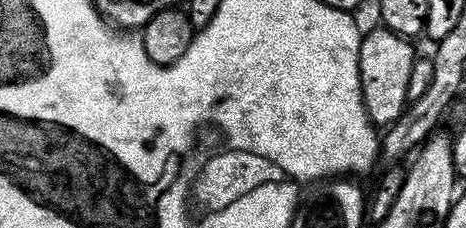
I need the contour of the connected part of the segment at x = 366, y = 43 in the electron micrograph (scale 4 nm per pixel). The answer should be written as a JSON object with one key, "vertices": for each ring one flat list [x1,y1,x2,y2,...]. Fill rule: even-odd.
{"vertices":[[383,28,372,30,369,34,367,31,361,37,360,90,368,119,377,128,388,128,392,123,400,121,409,105,407,85,410,83,411,69,418,57,418,51,412,46,415,45,409,39]]}

